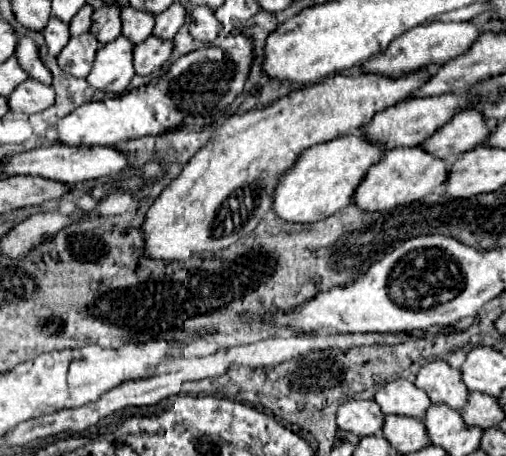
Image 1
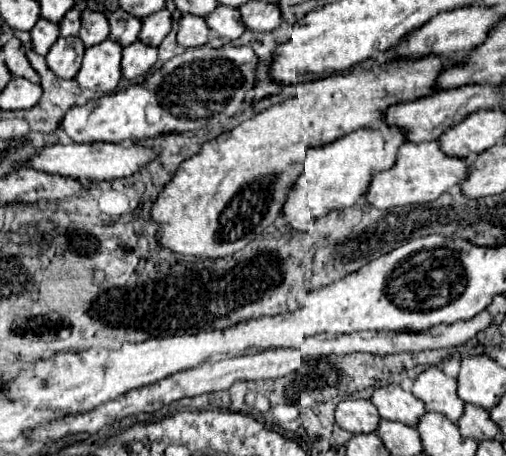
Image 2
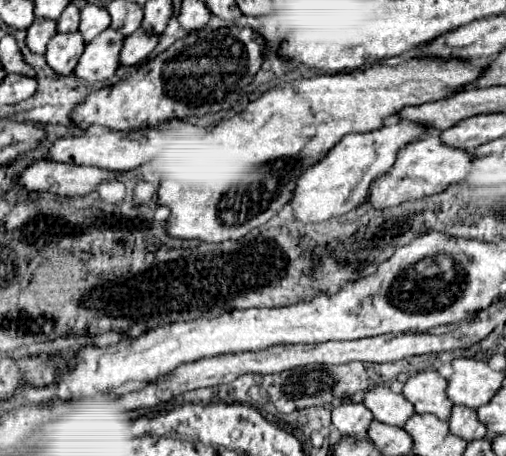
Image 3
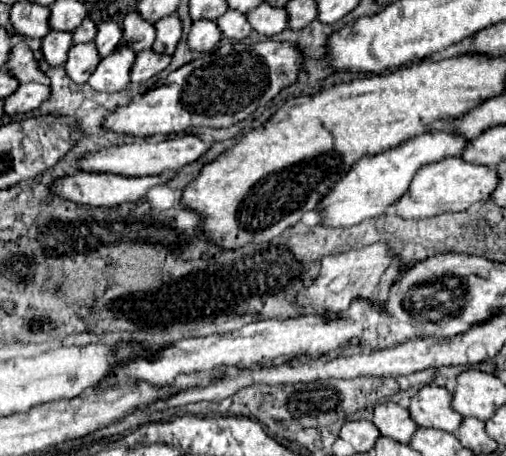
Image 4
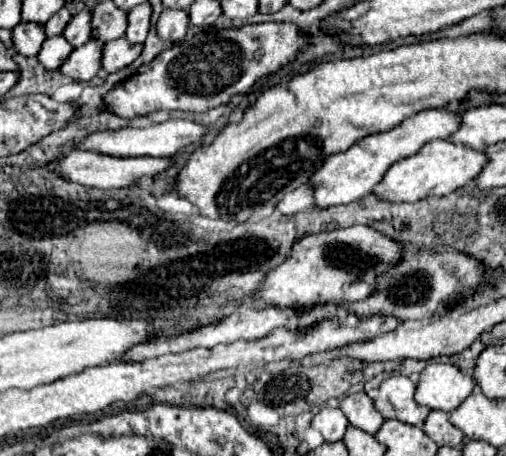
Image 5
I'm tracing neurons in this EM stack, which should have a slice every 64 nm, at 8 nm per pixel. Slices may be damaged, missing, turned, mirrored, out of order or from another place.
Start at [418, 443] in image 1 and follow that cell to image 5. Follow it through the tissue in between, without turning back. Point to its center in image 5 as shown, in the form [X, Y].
[361, 448]

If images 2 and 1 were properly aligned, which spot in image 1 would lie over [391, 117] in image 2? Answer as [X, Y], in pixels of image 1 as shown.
[388, 117]

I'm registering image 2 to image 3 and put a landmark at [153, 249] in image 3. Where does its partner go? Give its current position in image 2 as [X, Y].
[161, 259]

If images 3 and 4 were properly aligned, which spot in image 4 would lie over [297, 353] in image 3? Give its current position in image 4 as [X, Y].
[307, 366]

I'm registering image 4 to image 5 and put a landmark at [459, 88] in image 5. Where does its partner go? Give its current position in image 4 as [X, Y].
[479, 101]

